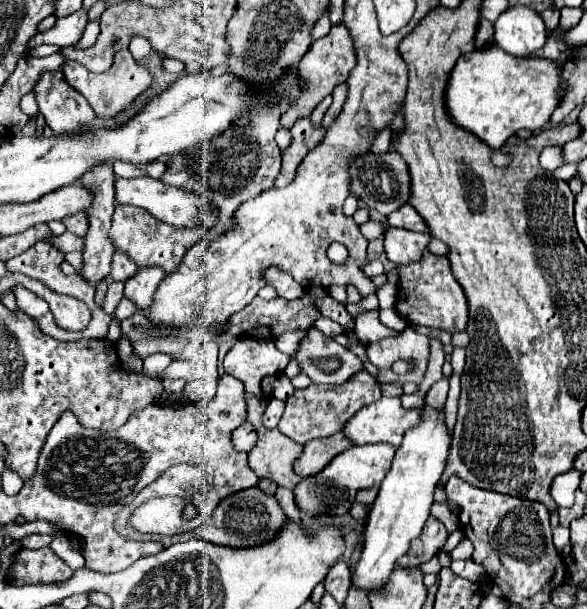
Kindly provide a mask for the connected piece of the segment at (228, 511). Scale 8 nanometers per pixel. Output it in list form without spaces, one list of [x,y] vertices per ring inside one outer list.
[[[252,487],[246,491],[238,491],[226,499],[222,499],[222,503],[218,505],[218,509],[214,511],[214,515],[200,525],[196,531],[188,531],[182,535],[148,535],[148,541],[160,541],[166,547],[178,541],[186,541],[192,537],[216,543],[216,545],[226,545],[226,547],[254,547],[254,545],[262,545],[266,541],[270,541],[278,529],[282,527],[282,523],[286,521],[284,511],[280,509],[280,505],[276,503],[274,497],[268,497],[260,487]]]

